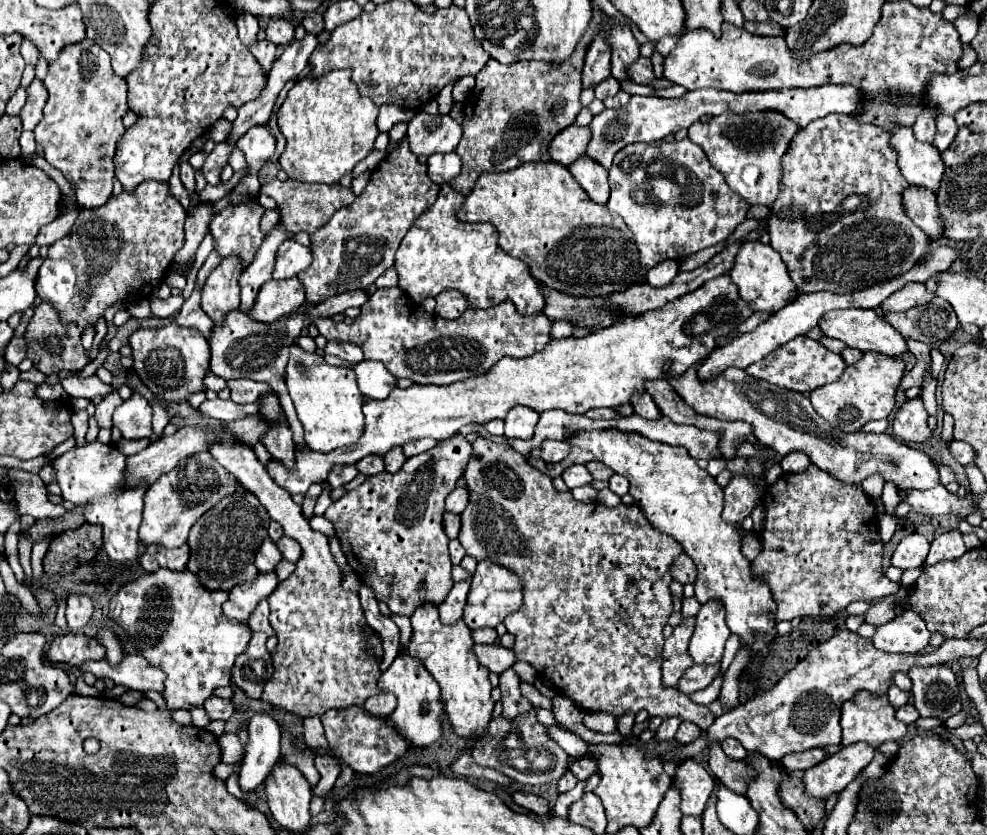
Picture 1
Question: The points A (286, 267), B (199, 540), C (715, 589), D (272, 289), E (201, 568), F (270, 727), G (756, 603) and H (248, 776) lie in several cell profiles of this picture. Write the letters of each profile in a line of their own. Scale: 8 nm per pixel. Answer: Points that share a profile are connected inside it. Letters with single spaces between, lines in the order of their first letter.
A
B E
C G
D
F H

